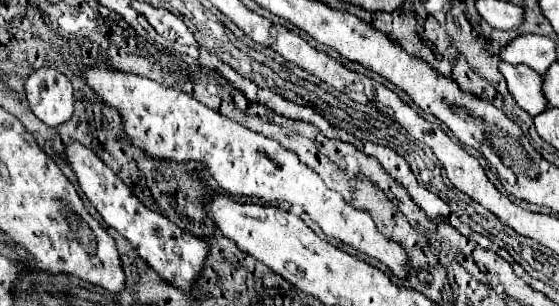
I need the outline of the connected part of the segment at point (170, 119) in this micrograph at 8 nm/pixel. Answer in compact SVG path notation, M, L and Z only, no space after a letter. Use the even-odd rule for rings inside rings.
M85 68L83 76L105 104L121 112L127 136L149 156L177 162L199 160L209 168L217 184L235 196L299 204L329 238L337 238L355 250L377 258L395 276L403 278L407 274L405 250L383 238L367 212L353 208L341 198L341 194L329 190L323 180L297 158L297 154L285 150L275 140L255 134L197 102L193 96L175 88L165 88L149 78L111 68Z

